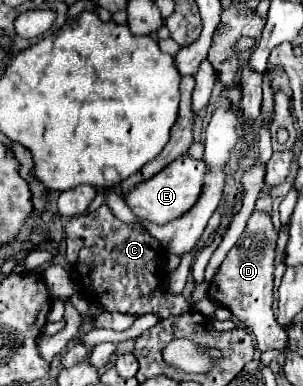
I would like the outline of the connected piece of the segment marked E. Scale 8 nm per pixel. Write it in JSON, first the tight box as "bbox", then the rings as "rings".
{"bbox":[125,155,205,225],"rings":[[[181,155],[179,159],[169,163],[163,171],[159,171],[155,177],[135,185],[127,193],[125,203],[139,219],[145,219],[145,221],[151,221],[157,225],[165,225],[165,223],[181,217],[181,213],[189,211],[195,205],[197,195],[203,185],[203,177],[205,177],[203,161],[193,161],[189,155]]]}

